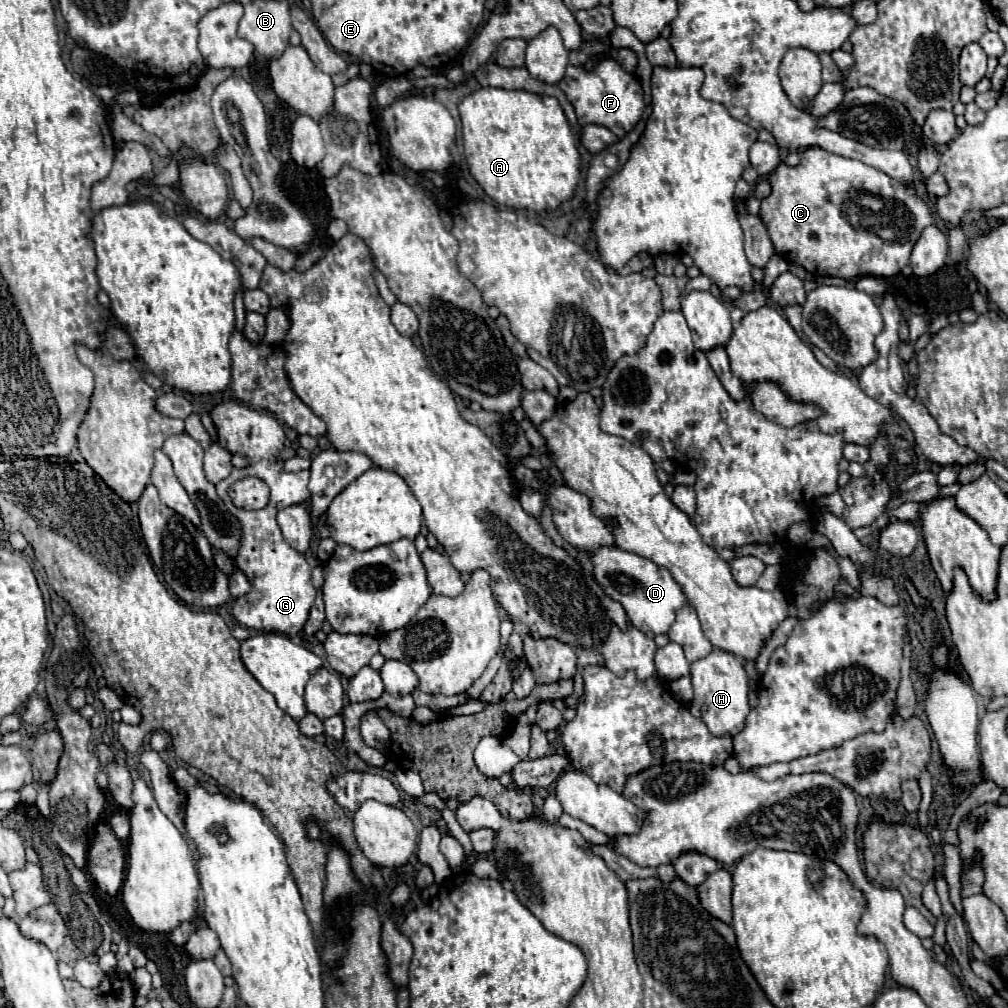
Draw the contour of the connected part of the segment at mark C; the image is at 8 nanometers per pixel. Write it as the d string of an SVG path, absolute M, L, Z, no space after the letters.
M807 147L801 153L797 167L779 163L779 167L769 175L769 185L771 193L761 201L759 215L773 247L785 261L799 261L799 265L813 275L841 277L845 281L865 275L897 275L909 263L911 249L921 231L933 221L927 203L917 193L911 193L903 183L895 183L889 175L871 165L839 157L821 147Z

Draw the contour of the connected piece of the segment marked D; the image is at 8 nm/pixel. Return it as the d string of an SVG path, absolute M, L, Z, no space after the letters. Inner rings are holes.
M601 547L599 551L591 553L591 561L597 583L605 587L611 599L619 601L625 607L633 627L647 633L647 637L651 639L659 633L667 633L667 629L675 621L675 613L687 603L681 585L671 577L671 573L649 559L627 553L619 547Z

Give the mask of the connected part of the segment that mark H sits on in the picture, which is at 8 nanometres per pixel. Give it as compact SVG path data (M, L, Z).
M715 649L711 655L691 665L691 683L695 689L693 703L701 707L701 719L709 733L715 737L735 737L735 733L743 729L745 717L751 711L747 701L747 673L743 669L743 659Z

